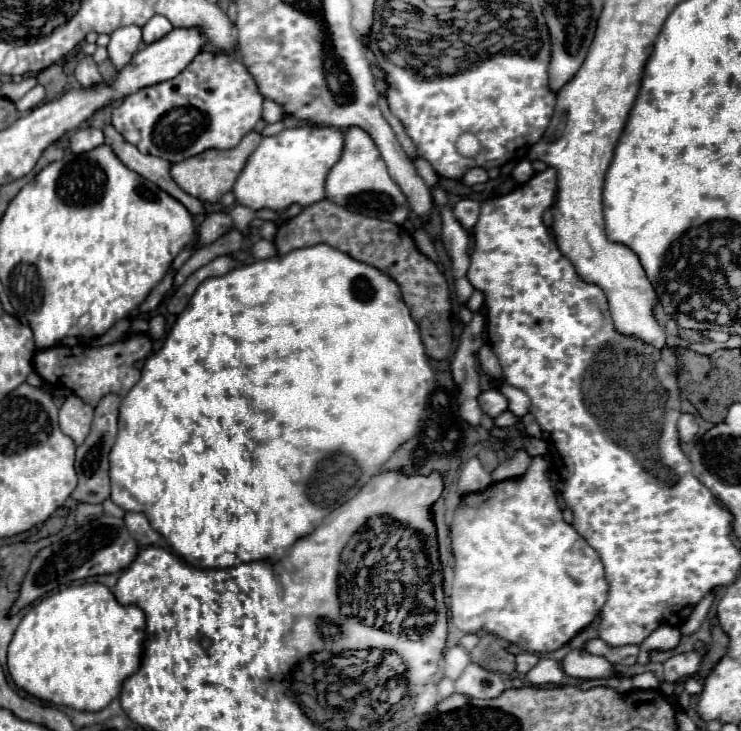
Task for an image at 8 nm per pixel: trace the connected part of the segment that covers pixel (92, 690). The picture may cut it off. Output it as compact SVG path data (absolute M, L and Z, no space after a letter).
M99 582L69 586L45 596L27 610L9 644L7 668L15 686L41 702L67 706L79 712L99 712L119 696L123 680L137 672L143 630L143 612L137 606L121 606L107 586Z

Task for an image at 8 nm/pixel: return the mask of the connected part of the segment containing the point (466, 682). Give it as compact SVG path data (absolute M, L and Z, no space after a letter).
M469 664L455 680L455 690L471 698L497 698L505 690L501 674L491 674L479 664Z

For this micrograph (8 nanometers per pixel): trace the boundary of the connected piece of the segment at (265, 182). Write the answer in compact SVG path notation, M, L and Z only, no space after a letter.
M303 126L287 128L277 136L261 140L257 150L249 156L243 172L239 174L233 194L237 204L251 210L275 210L283 212L291 204L303 208L321 202L325 198L325 176L329 168L339 160L343 148L343 132L331 126Z

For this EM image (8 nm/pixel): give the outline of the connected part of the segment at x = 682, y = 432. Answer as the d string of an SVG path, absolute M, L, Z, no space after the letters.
M681 414L679 422L677 422L677 430L679 430L679 440L681 442L691 442L697 434L697 422L693 414Z

